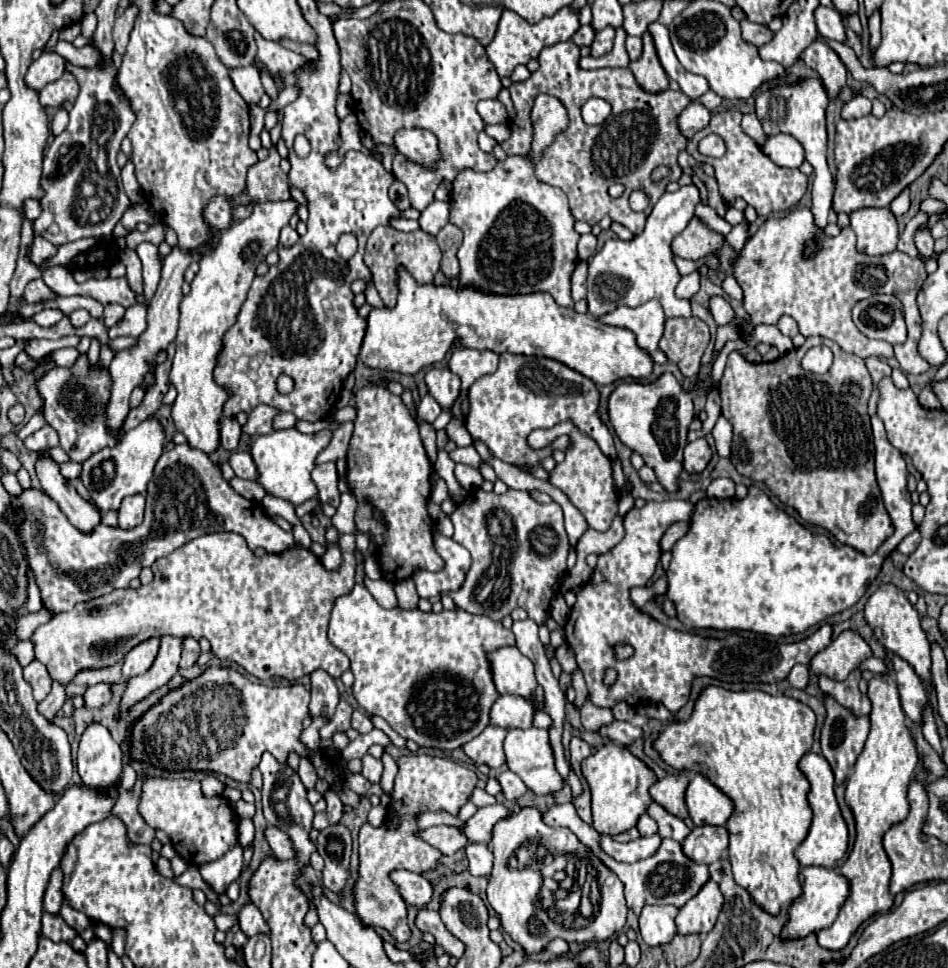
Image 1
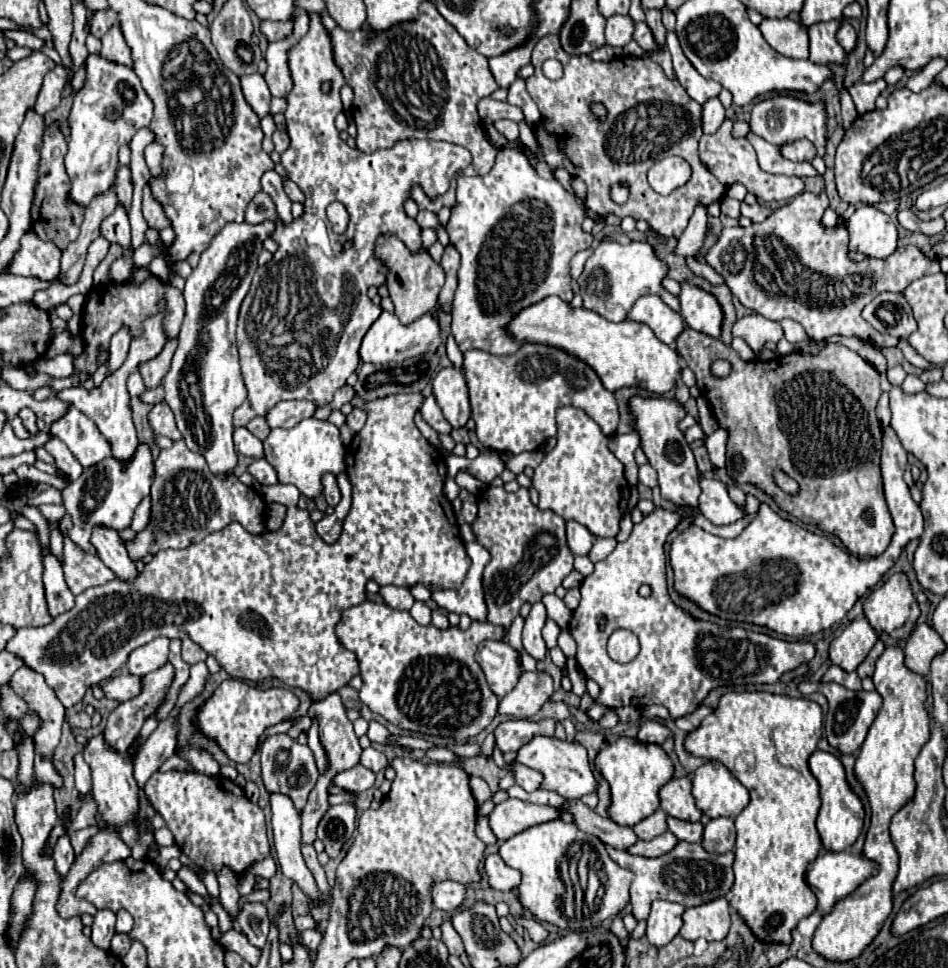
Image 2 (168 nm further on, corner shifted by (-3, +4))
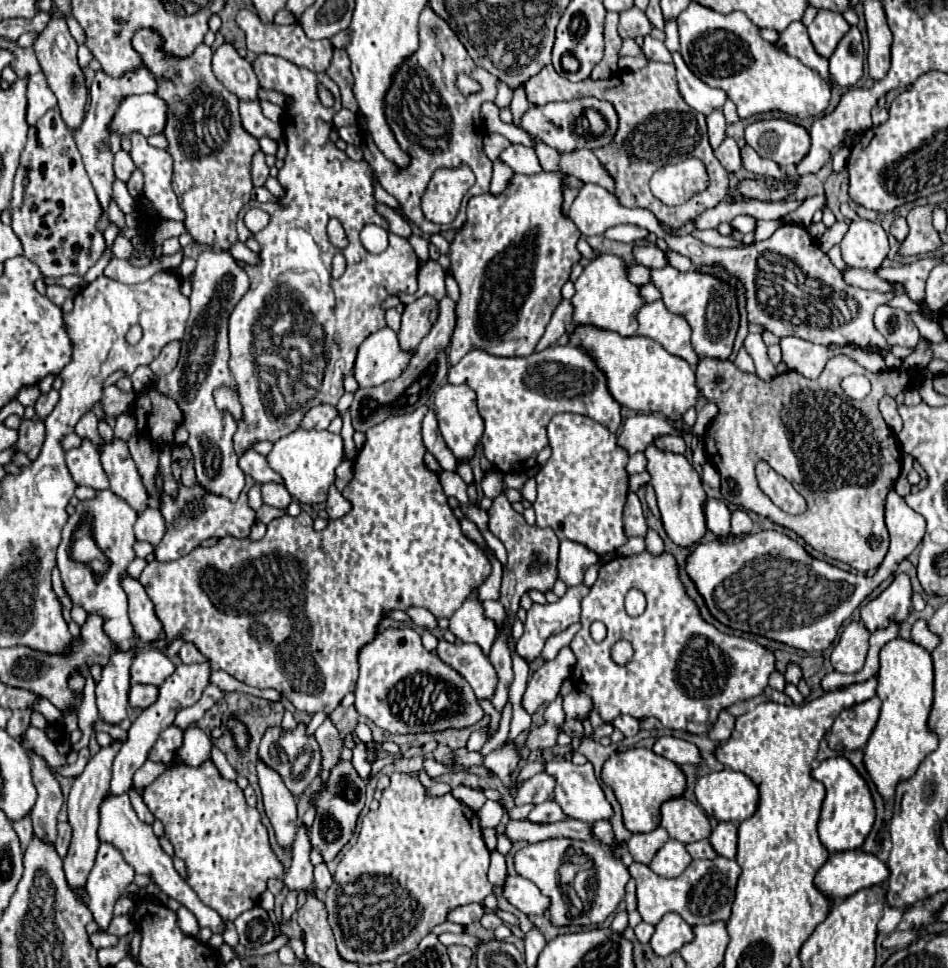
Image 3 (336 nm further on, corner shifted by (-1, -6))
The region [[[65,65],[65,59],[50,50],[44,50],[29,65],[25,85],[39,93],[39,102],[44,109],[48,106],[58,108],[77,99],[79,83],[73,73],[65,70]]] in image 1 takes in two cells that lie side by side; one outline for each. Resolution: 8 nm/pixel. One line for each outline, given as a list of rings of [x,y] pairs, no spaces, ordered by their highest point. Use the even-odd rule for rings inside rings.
[[[44,50],[36,60],[32,60],[25,75],[25,85],[37,91],[42,90],[46,84],[59,80],[66,72],[66,61],[56,52]]]
[[[66,71],[59,80],[46,84],[39,91],[39,102],[45,108],[61,107],[65,102],[74,103],[80,90],[79,83],[73,73]]]

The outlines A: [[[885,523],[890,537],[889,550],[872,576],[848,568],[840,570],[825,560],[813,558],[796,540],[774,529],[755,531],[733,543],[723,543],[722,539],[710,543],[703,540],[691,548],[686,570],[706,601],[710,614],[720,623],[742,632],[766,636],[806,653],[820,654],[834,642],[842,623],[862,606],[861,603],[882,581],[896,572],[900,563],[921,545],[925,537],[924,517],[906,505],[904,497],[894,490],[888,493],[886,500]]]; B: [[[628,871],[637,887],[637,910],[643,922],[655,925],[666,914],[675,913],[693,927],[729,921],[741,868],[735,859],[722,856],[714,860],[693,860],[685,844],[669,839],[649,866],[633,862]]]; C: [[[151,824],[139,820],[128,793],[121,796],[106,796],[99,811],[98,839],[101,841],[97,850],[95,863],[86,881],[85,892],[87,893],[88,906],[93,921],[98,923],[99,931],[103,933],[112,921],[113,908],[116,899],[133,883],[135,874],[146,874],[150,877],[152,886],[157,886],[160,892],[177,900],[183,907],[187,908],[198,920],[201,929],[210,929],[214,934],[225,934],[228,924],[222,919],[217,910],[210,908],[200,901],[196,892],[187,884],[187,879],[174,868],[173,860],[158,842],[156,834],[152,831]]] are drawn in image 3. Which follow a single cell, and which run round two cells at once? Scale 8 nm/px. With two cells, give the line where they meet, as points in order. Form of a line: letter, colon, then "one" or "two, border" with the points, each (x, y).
A: one
B: two, border (692, 859), (676, 877), (664, 877), (648, 867)
C: two, border (101, 842), (108, 841), (113, 844), (121, 852), (123, 858), (133, 868), (135, 873)

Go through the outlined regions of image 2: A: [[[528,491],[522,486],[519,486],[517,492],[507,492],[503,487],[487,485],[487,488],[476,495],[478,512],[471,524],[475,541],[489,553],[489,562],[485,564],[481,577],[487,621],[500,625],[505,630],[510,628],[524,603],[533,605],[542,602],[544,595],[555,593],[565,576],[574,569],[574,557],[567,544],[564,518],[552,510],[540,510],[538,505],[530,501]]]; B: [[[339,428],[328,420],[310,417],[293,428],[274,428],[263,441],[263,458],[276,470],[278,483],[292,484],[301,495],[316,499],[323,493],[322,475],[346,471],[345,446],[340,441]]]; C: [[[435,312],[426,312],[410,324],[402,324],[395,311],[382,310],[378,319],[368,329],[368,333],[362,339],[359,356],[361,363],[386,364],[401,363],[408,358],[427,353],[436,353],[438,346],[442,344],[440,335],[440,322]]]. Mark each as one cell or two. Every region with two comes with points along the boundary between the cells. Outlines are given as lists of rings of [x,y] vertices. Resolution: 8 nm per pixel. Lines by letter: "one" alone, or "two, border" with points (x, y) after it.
A: one
B: one
C: one

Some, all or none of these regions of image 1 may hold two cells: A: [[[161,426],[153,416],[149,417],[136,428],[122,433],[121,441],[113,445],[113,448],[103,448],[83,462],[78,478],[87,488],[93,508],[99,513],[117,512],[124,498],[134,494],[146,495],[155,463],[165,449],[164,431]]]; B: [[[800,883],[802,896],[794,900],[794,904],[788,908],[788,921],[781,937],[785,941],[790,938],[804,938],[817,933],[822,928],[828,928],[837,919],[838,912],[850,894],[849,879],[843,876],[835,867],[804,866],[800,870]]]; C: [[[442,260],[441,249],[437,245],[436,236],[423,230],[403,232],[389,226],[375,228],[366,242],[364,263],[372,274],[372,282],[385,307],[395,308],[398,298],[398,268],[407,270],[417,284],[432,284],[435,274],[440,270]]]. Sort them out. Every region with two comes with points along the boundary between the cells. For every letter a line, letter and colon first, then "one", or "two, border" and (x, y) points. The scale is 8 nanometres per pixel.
A: one
B: one
C: one

